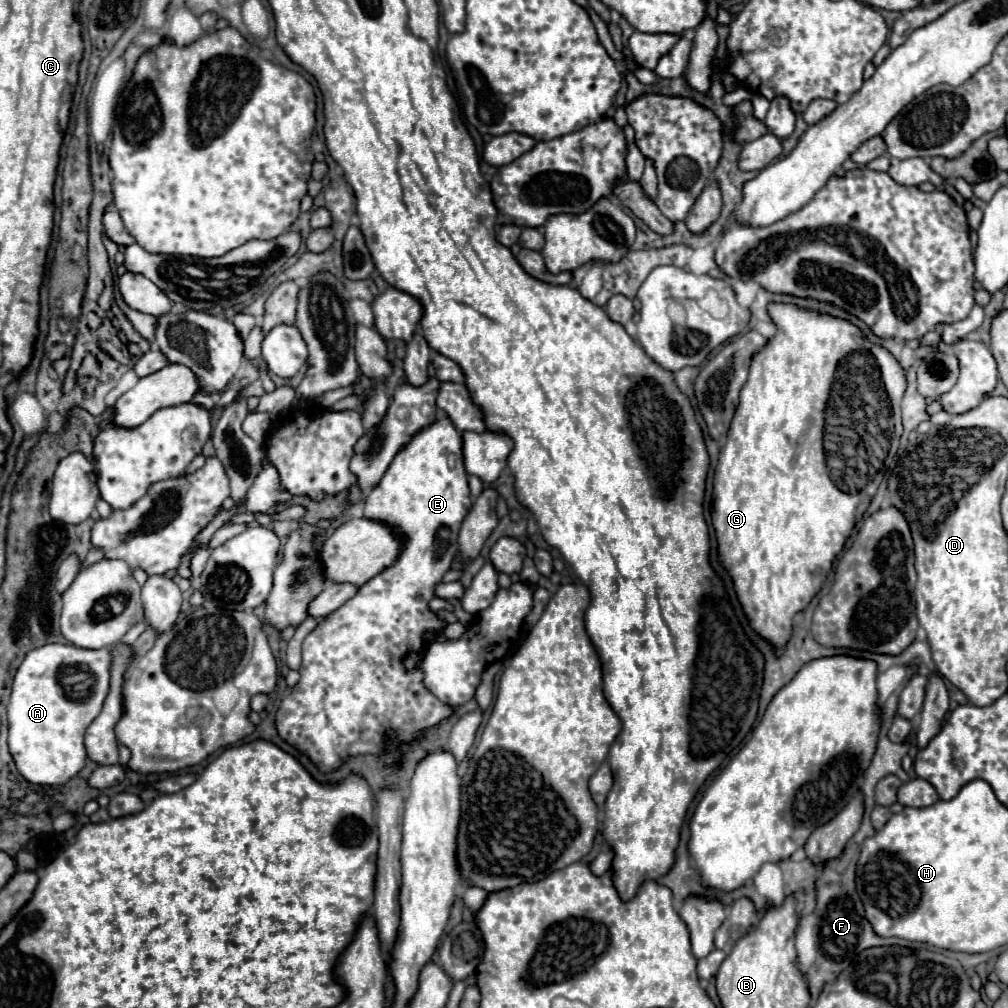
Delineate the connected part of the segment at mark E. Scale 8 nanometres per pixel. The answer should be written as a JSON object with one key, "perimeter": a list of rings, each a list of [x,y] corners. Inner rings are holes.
{"perimeter":[[[442,415],[412,435],[392,459],[378,487],[372,489],[366,499],[364,517],[390,523],[396,533],[406,539],[406,547],[396,565],[364,583],[348,603],[324,617],[324,621],[304,639],[300,681],[278,707],[278,735],[286,743],[308,753],[322,771],[336,769],[348,755],[380,753],[382,735],[388,731],[398,733],[402,741],[412,741],[422,729],[440,723],[454,711],[422,685],[420,661],[426,649],[424,631],[436,631],[438,641],[446,639],[440,633],[446,623],[428,609],[428,601],[434,597],[434,585],[442,581],[442,575],[452,565],[458,551],[458,529],[470,507],[472,499],[462,459],[462,433],[446,415]]]}

